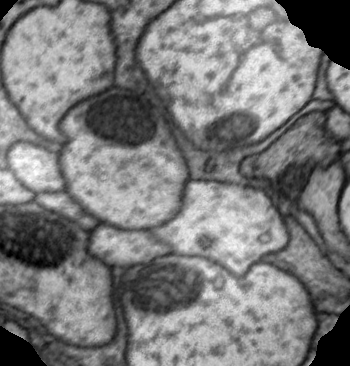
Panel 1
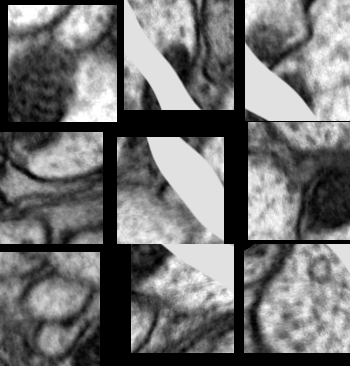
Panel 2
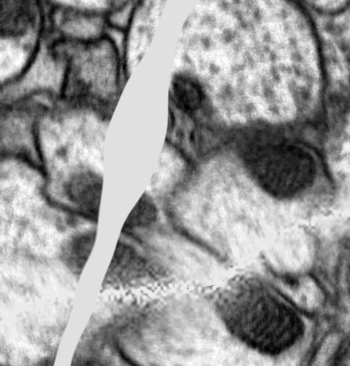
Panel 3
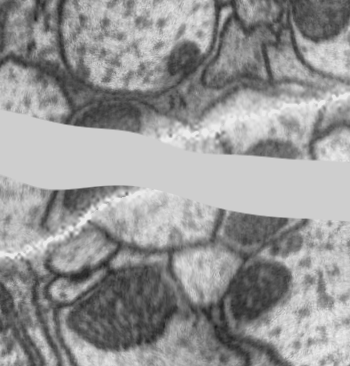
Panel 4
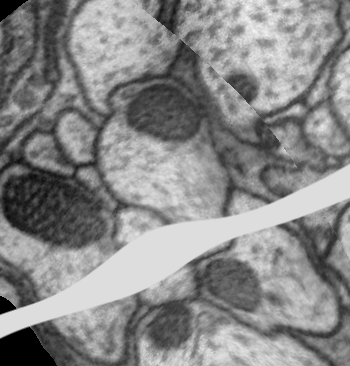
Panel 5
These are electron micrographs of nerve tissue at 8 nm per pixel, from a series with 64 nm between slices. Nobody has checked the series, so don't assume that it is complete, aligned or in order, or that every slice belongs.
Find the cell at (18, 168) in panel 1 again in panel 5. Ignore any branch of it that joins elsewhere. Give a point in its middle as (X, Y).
(77, 140)

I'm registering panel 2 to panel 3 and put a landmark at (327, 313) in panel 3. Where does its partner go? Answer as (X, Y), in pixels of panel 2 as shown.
(42, 360)

